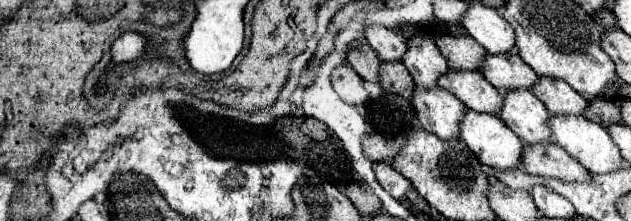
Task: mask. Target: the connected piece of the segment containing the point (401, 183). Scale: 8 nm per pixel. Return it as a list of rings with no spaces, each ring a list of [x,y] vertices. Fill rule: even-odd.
[[[375,163],[375,177],[383,185],[383,189],[397,201],[403,201],[407,197],[407,191],[413,187],[409,185],[409,181],[405,181],[405,177],[401,177],[401,173],[385,163]]]

